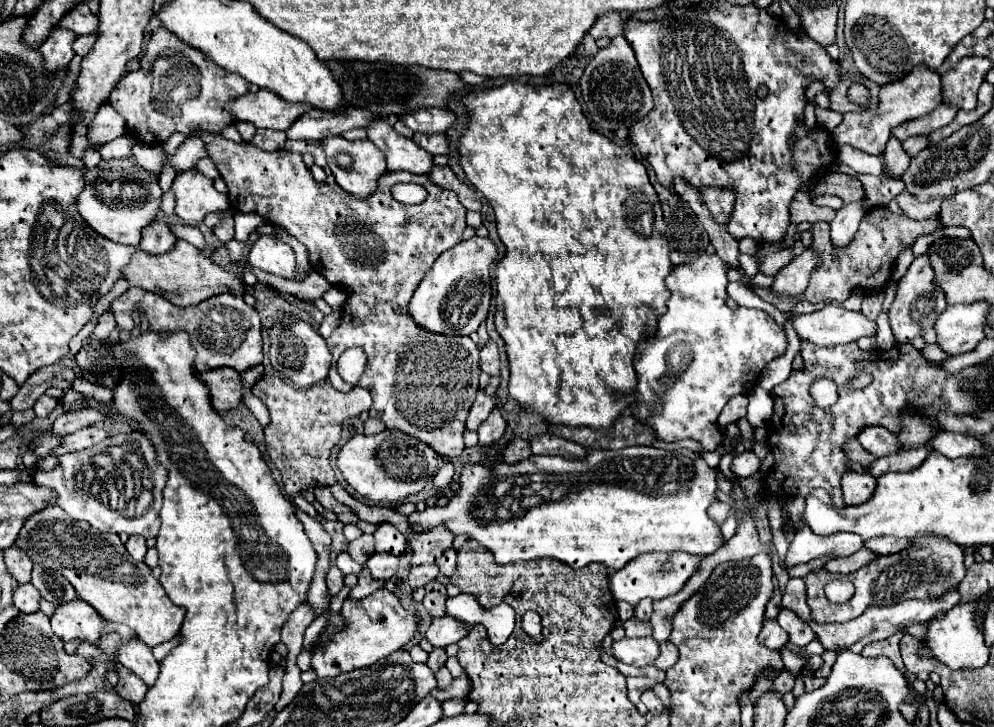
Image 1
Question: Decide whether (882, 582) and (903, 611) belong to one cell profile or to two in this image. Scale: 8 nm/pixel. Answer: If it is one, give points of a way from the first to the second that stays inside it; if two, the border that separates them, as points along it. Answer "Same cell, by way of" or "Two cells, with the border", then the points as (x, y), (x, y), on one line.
Two cells, with the border (813, 620), (820, 624), (849, 622), (861, 616), (870, 606), (889, 606), (911, 599), (939, 598), (950, 590), (957, 588)

